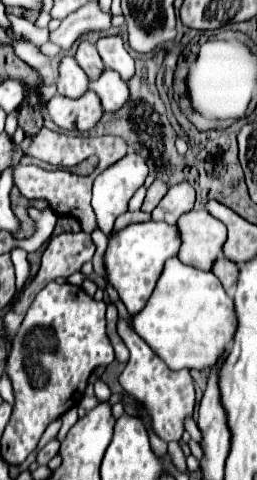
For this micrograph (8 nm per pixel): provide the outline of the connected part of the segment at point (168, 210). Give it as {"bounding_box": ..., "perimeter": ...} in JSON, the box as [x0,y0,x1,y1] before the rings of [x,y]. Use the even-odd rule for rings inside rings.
{"bounding_box":[151,183,195,225],"perimeter":[[[177,183],[153,209],[151,217],[153,221],[165,221],[173,225],[183,213],[193,209],[193,203],[195,203],[195,189],[189,183]]]}

